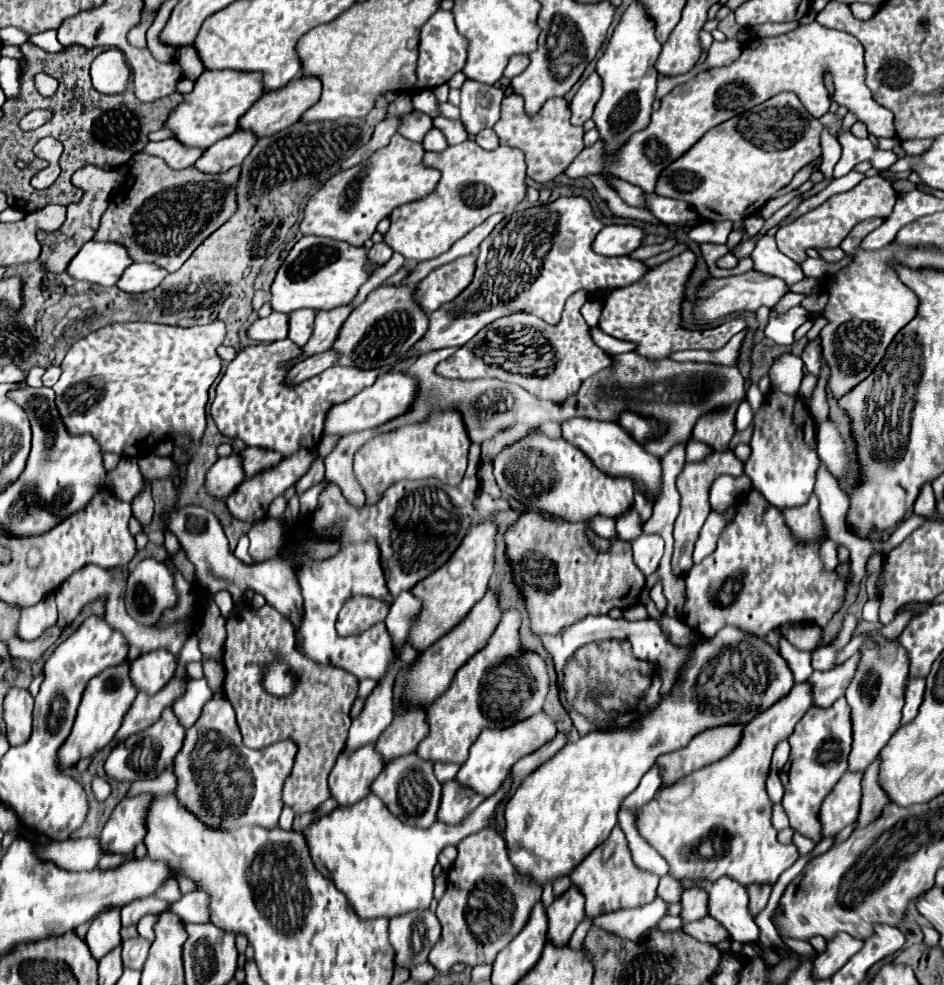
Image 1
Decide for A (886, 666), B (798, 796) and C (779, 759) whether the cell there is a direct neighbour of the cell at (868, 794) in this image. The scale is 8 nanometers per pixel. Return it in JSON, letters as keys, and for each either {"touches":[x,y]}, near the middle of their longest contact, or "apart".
{"A":{"touches":[870,763]},"B":"apart","C":"apart"}

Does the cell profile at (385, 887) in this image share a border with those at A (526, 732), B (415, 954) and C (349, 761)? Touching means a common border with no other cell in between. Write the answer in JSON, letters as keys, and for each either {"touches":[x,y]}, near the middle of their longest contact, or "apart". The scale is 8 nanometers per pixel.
{"A":{"touches":[497,788]},"B":{"touches":[408,911]},"C":{"touches":[355,802]}}

